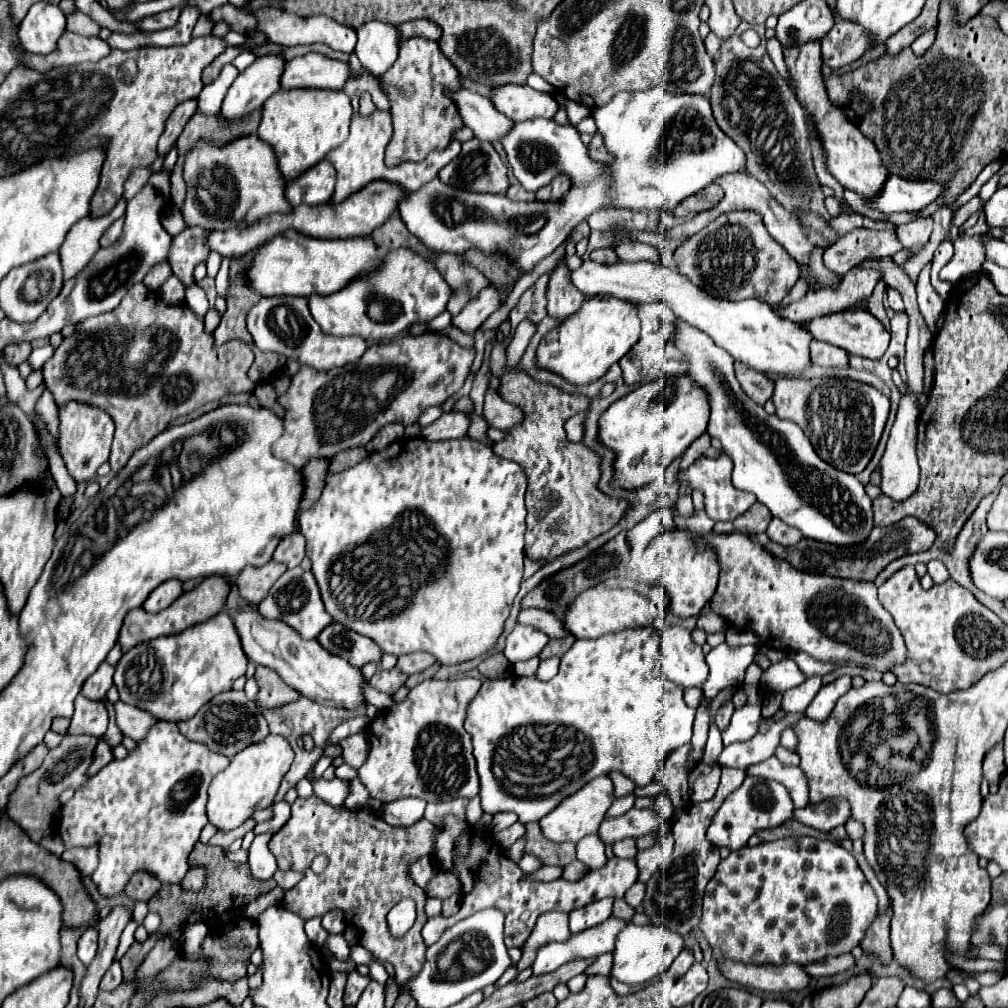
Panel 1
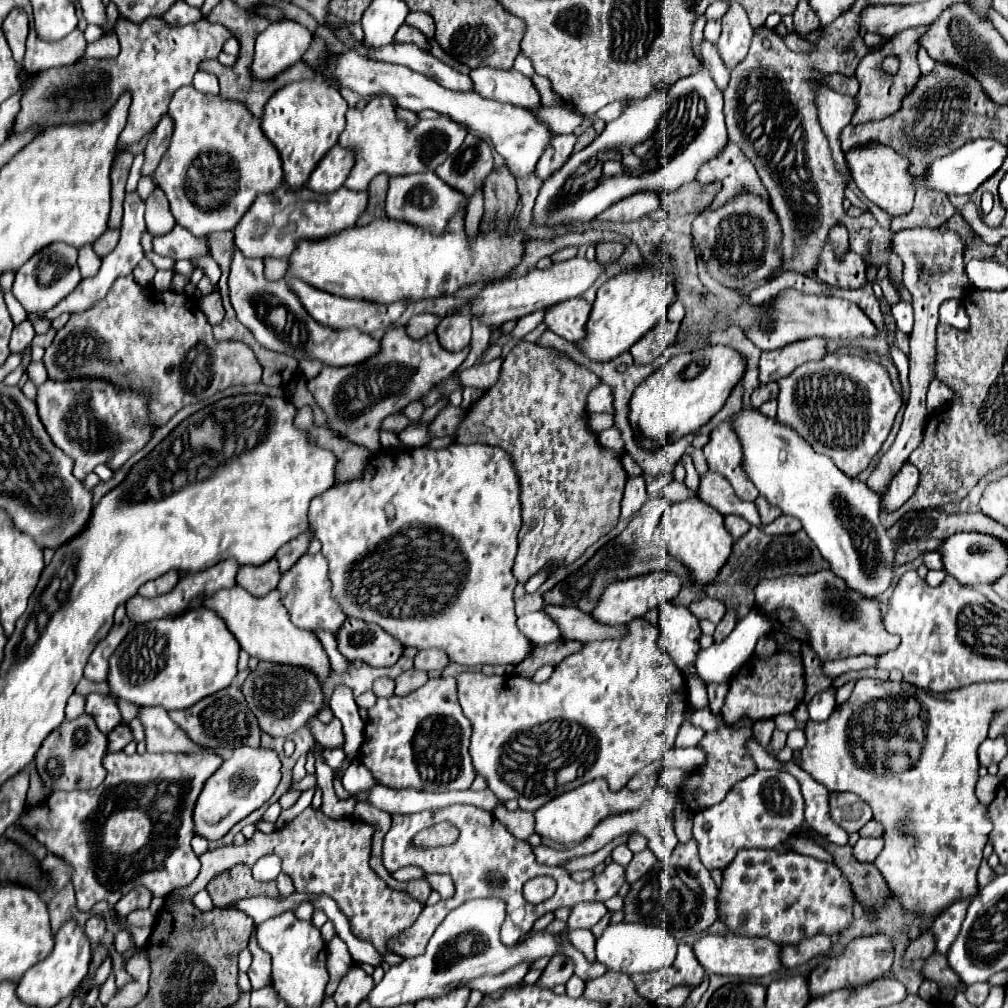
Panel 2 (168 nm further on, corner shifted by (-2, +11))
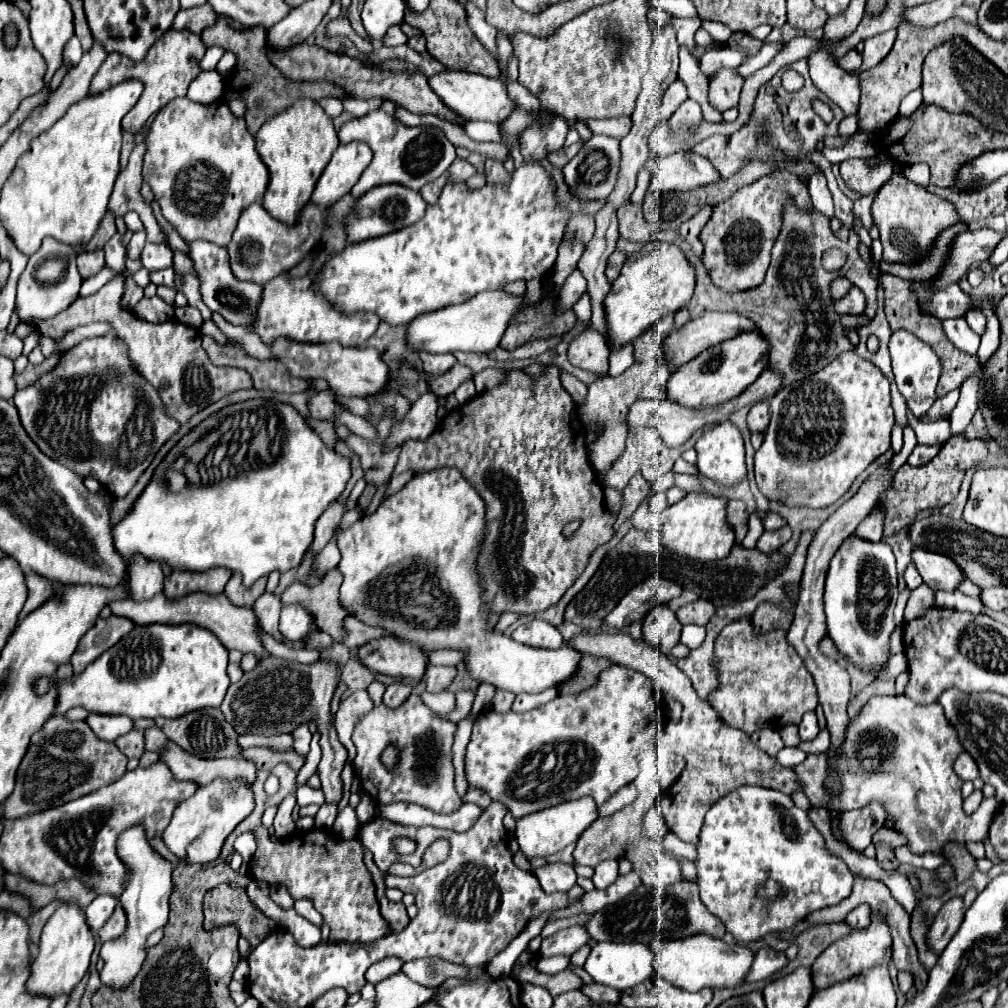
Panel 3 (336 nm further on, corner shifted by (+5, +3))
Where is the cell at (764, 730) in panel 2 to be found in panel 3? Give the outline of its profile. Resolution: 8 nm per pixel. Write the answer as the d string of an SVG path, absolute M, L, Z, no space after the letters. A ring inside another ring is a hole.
M872 696L848 722L846 738L838 750L808 754L804 764L796 766L794 772L800 780L802 792L808 796L814 808L844 812L862 808L870 802L880 802L886 810L886 818L894 820L894 830L900 830L900 834L906 836L906 846L912 854L922 856L926 852L936 852L944 858L944 864L934 870L934 876L936 880L950 884L954 880L954 866L944 856L944 846L956 842L966 848L968 842L984 842L999 806L995 797L984 798L973 814L966 814L962 810L962 780L954 772L954 762L962 752L964 746L956 736L956 728L948 724L948 718L938 702L920 706L906 696ZM846 756L848 770L844 764ZM832 770L840 778L838 792L830 792L826 788L826 780Z

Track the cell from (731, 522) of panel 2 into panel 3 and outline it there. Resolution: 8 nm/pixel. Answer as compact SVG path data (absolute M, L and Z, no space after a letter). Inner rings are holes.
M730 500L728 508L726 508L726 514L728 514L728 524L730 524L730 528L736 534L736 544L742 544L742 540L744 540L744 536L748 532L748 526L746 526L748 512L744 508L744 502Z

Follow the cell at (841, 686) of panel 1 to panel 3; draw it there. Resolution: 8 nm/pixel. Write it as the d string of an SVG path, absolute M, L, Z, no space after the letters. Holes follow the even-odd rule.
M806 712L802 722L800 722L800 738L802 740L812 740L812 738L816 738L818 732L820 732L820 728L818 728L816 714L814 712Z

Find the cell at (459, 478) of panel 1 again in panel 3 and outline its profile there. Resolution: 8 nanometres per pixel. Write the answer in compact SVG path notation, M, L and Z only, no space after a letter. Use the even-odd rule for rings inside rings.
M436 468L416 474L402 490L384 498L374 514L358 518L348 528L336 528L334 536L342 554L336 568L344 576L340 604L352 610L356 620L384 628L392 636L422 648L422 652L458 650L464 654L464 666L472 678L514 694L542 692L574 674L582 654L568 644L556 650L540 650L518 644L490 626L490 612L482 610L486 602L478 572L478 556L486 536L486 504L460 470Z

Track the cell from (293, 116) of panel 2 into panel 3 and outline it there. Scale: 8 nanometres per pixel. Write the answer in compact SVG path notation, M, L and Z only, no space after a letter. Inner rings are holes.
M296 100L296 104L264 122L256 132L256 152L270 170L270 184L262 200L264 208L280 222L294 224L336 148L338 132L316 100Z

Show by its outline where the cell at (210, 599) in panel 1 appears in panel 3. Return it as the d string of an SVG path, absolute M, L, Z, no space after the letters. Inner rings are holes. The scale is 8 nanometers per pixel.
M212 568L208 572L172 572L164 582L164 596L176 600L192 592L222 594L232 572L228 568Z

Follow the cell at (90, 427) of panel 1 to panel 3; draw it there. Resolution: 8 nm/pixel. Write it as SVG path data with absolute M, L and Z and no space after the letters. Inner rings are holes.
M114 332L82 340L64 352L64 360L52 372L44 374L30 388L18 390L14 394L14 404L18 408L22 426L38 444L38 448L78 476L96 478L112 496L128 494L138 476L152 462L158 448L180 426L176 420L166 416L158 392L134 370L124 348L126 346L114 336Z

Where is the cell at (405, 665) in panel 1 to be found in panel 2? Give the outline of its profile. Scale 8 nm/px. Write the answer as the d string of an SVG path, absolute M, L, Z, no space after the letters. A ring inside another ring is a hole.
M431 648L431 650L421 650L421 652L415 656L415 668L417 668L417 670L425 670L425 672L443 670L447 664L449 664L447 654L445 654L445 652L439 652L439 650L435 650L435 648Z

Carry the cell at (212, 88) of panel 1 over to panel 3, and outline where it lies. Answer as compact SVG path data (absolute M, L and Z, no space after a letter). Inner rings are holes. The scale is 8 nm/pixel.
M216 70L202 72L188 88L188 98L198 104L212 104L224 94L224 80Z

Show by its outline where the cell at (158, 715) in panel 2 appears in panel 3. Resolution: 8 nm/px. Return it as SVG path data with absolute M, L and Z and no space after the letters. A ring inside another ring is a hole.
M168 740L160 752L160 762L168 764L176 780L194 780L200 786L210 784L214 778L232 780L234 776L244 778L246 782L254 782L256 764L246 758L218 758L204 760L184 752L184 748L176 748L172 740Z

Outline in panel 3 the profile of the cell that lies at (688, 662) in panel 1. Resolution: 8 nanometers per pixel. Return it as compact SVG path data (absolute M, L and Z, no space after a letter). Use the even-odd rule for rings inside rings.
M666 604L652 608L642 622L642 638L646 638L646 642L654 648L658 644L658 650L664 654L670 654L680 642L680 630L680 620Z

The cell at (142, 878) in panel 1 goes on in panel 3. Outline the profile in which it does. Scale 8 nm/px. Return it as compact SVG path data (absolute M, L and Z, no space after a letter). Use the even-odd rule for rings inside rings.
M120 904L114 908L114 914L106 920L106 924L100 928L100 942L106 942L106 940L116 940L116 936L122 936L124 934L124 928L126 928L126 916L124 916L124 908L120 908Z

